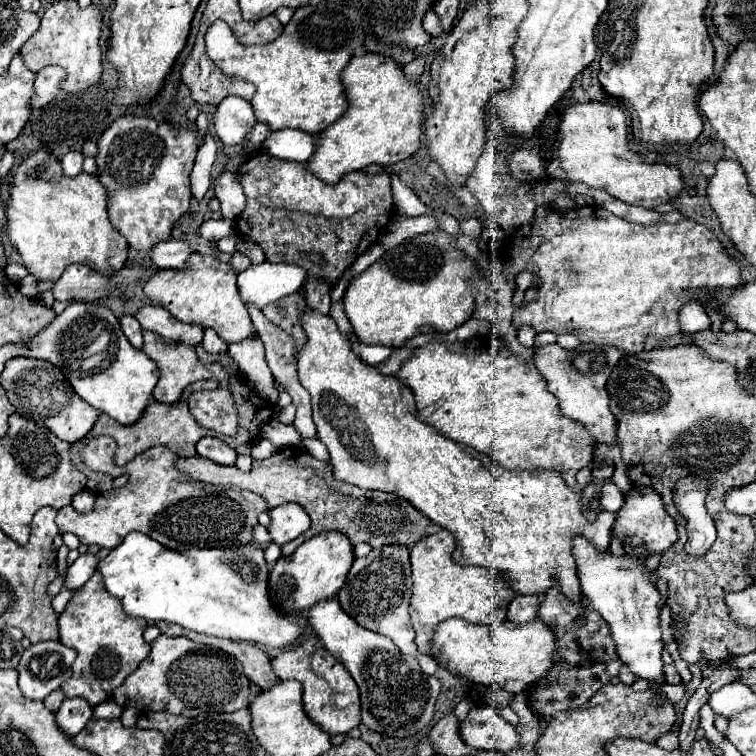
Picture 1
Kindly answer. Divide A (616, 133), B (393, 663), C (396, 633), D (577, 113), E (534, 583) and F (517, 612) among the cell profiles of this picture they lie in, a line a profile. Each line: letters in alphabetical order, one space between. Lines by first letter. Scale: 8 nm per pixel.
A D
B
C
E
F

